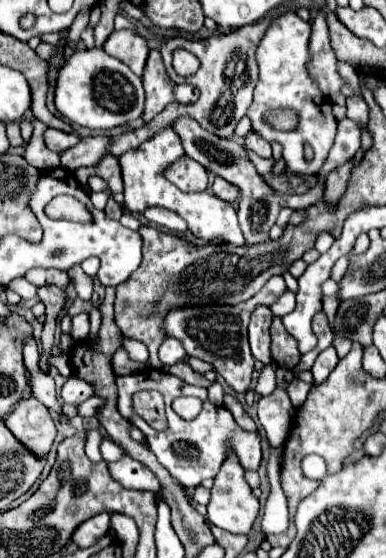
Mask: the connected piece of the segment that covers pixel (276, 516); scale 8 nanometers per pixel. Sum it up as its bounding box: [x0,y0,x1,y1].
[261,449,289,533]

